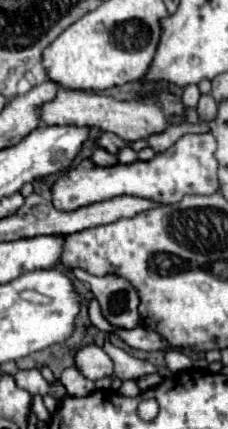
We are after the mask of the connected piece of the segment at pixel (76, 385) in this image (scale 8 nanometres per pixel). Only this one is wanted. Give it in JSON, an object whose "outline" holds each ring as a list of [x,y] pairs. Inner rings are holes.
{"outline":[[[74,366],[72,368],[66,368],[62,372],[60,382],[64,384],[68,396],[88,396],[88,394],[92,394],[96,390],[94,382],[88,380],[88,378],[84,378]]]}

